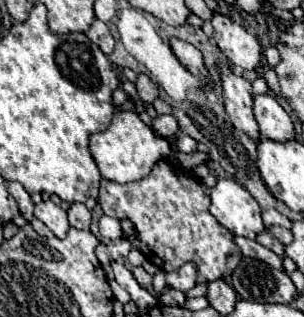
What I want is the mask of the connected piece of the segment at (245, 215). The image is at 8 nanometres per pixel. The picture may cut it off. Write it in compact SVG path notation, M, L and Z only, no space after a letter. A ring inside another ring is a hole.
M219 179L211 189L211 215L233 235L255 239L265 231L259 203L231 179Z

